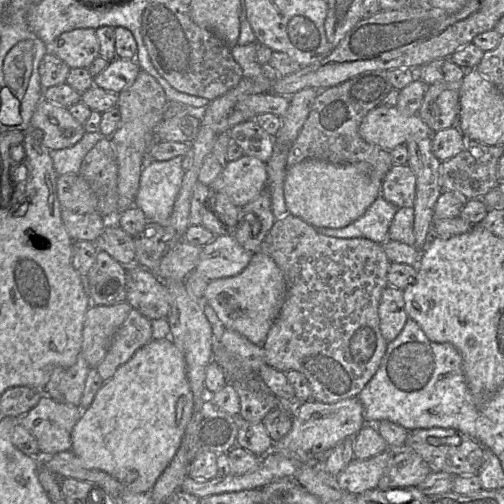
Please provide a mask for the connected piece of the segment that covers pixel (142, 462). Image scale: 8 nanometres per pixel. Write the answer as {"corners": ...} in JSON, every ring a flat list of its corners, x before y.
{"corners":[[171,338,153,339,97,391,93,402,82,410,71,438,71,451,87,469,104,471,136,493,150,492,177,453,186,427,193,418,195,405,186,374,184,356]]}

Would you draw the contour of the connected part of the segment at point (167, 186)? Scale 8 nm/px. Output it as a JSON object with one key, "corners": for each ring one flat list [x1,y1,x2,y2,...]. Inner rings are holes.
{"corners":[[183,158,148,160,142,169,134,206,143,211,148,222,168,225,185,174]]}

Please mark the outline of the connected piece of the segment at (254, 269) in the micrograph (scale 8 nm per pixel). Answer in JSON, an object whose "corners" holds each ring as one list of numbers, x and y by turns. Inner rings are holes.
{"corners":[[257,251,238,275,210,281,202,301,215,310,226,329,241,334,256,345,263,345,280,314,286,291,286,281,281,269,270,256]]}

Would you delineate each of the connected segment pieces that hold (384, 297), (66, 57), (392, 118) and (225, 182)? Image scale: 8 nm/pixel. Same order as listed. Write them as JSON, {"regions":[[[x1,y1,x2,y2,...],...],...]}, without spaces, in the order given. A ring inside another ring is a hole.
{"regions":[[[388,285,382,292,378,314,381,334,389,343,400,334,408,319,403,290]],[[80,28,64,32,52,42,50,52,70,68,88,68,100,56,96,29]],[[379,105,370,110,359,126,359,135,387,151,405,144,410,136,432,137,434,132,418,115,404,115,396,106]],[[244,155,229,161,212,183,211,190,226,194,242,208,267,190,266,163,256,157]]]}

